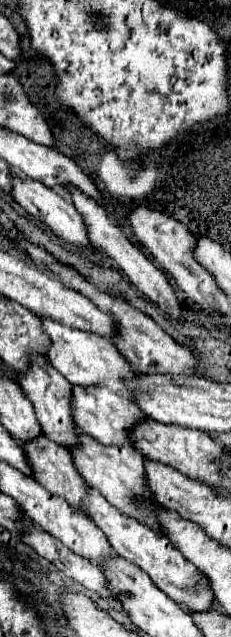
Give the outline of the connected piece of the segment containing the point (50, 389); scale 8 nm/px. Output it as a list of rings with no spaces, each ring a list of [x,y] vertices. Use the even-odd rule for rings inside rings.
[[[37,360],[37,364],[33,364],[33,372],[21,372],[21,380],[17,380],[17,384],[25,392],[25,396],[31,400],[43,434],[61,446],[77,444],[77,434],[75,434],[77,426],[73,422],[71,406],[69,406],[71,384],[65,380],[65,376],[61,376],[47,360]]]

